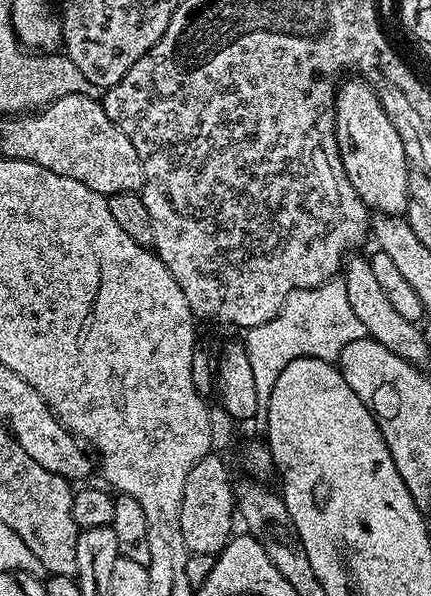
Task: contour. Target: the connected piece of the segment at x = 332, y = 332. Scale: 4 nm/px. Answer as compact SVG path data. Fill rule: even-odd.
M341 277L329 282L292 292L284 300L280 312L264 324L254 326L244 334L244 345L248 352L248 364L252 364L252 377L256 384L259 403L265 404L272 396L272 387L292 360L319 358L334 362L352 340L367 337L364 324L360 324L352 304L348 302L348 288Z

